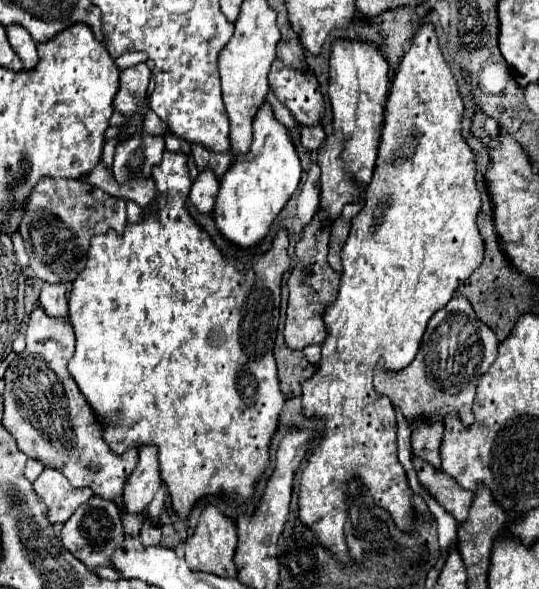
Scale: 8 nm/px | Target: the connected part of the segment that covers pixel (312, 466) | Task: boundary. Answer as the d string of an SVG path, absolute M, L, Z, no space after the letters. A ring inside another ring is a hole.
M424 24L412 38L412 46L404 54L392 80L374 178L366 188L366 204L362 212L352 218L350 236L342 248L344 270L340 292L334 304L324 312L328 336L322 344L322 358L312 378L302 384L302 414L306 418L322 420L324 434L300 474L298 518L302 524L310 526L318 534L322 546L344 564L352 560L346 544L352 488L338 486L360 482L372 496L372 502L390 514L398 530L406 534L414 530L414 492L410 490L406 472L396 456L394 408L388 398L374 392L372 378L380 360L384 360L384 372L400 372L414 360L430 316L448 304L456 294L458 284L466 280L484 258L484 240L476 226L480 210L480 194L474 180L476 164L470 146L460 134L462 114L464 102L458 94L458 84L442 58L434 28Z

